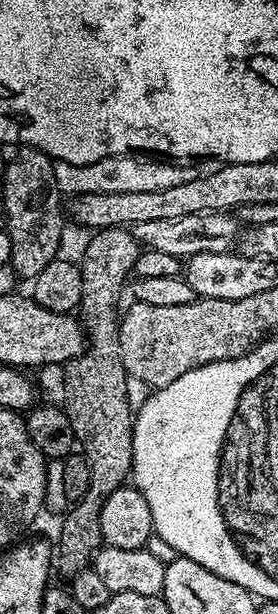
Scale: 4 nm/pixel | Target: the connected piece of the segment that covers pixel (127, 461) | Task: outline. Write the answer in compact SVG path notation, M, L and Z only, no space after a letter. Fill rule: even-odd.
M113 226L89 235L90 243L80 257L84 292L80 307L80 321L86 335L86 348L80 356L65 363L66 375L62 386L66 389L64 409L72 424L77 445L88 460L88 492L79 502L65 511L62 531L56 544L56 570L65 576L73 576L87 569L94 561L94 555L102 549L100 532L100 508L104 500L116 492L116 488L127 485L134 465L132 464L132 436L134 420L130 398L126 395L128 375L124 360L120 356L120 306L122 289L126 277L131 277L140 253L140 243L129 229Z

